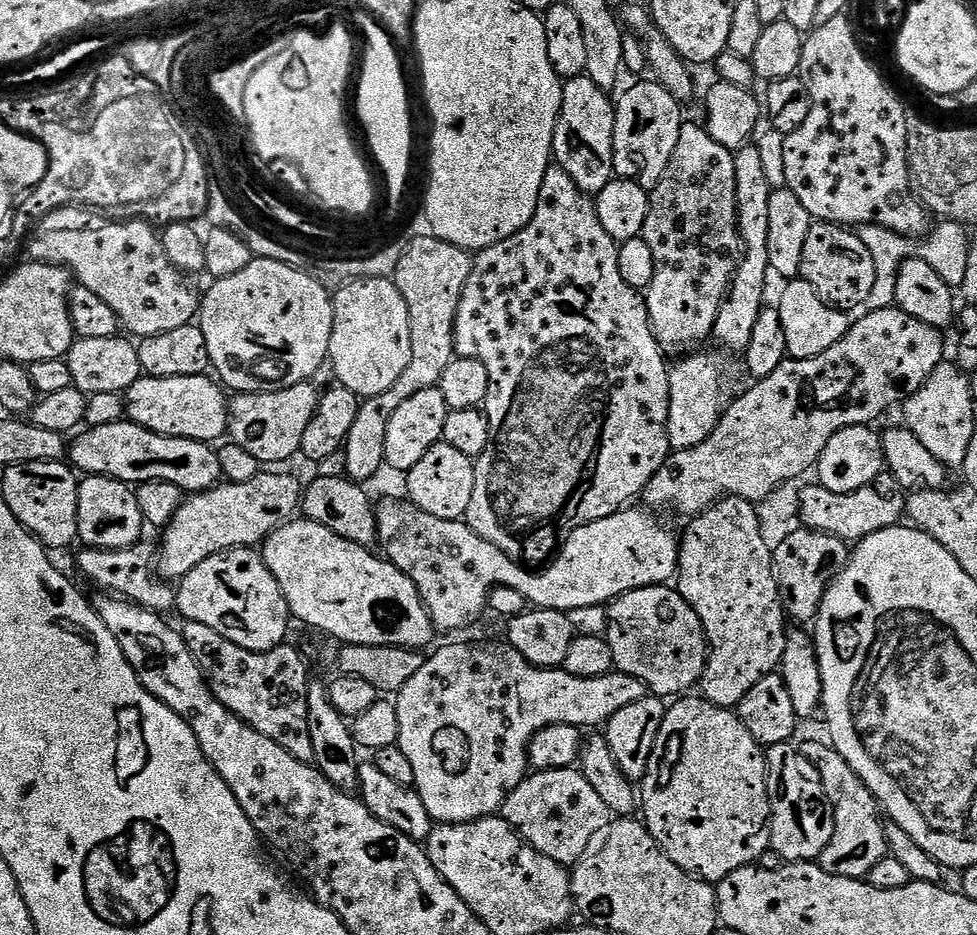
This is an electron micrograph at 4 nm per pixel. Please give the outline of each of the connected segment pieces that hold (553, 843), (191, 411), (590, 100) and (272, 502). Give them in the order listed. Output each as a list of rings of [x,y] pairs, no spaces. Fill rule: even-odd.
[[[575,767],[550,768],[547,772],[533,771],[525,776],[504,800],[502,818],[531,847],[546,858],[565,866],[575,865],[593,847],[592,839],[599,837],[610,823],[606,802],[598,798]]]
[[[208,374],[194,378],[154,378],[141,375],[140,380],[123,393],[125,417],[163,436],[219,441],[219,436],[223,437],[228,430],[230,400],[227,395],[224,397],[225,389],[219,383],[216,385],[210,377]]]
[[[587,75],[564,80],[562,106],[554,130],[552,155],[555,163],[580,189],[589,194],[603,190],[616,176],[614,170],[614,118],[616,105],[607,91],[600,89]]]
[[[261,470],[257,476],[250,478],[250,482],[234,482],[229,484],[221,482],[209,492],[198,492],[189,495],[184,505],[174,514],[174,518],[162,530],[164,541],[158,544],[158,572],[165,581],[178,582],[198,562],[206,562],[219,552],[225,552],[231,548],[255,549],[263,545],[264,539],[275,529],[287,524],[301,511],[302,508],[302,484],[299,484],[292,476],[280,472],[284,470]]]

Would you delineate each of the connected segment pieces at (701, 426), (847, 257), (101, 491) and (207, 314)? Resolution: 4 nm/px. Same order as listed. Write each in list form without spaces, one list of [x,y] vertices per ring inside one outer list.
[[[700,350],[677,359],[671,365],[668,377],[670,378],[669,445],[676,450],[693,448],[716,429],[726,407],[724,372],[720,369],[720,360],[716,356],[707,356],[704,350]]]
[[[813,223],[810,234],[806,237],[806,247],[802,249],[802,270],[800,276],[818,290],[822,302],[826,302],[839,312],[855,313],[855,308],[863,309],[870,298],[870,289],[876,281],[876,267],[874,258],[870,258],[870,250],[862,246],[862,242],[856,237],[855,231],[839,224]]]
[[[84,476],[79,486],[76,534],[84,548],[118,550],[141,543],[146,525],[133,485],[105,476]]]
[[[254,258],[246,270],[213,279],[211,283],[208,293],[205,291],[200,301],[198,323],[206,337],[210,365],[224,375],[225,385],[239,382],[239,368],[248,372],[256,368],[257,378],[265,380],[268,383],[265,385],[289,388],[311,381],[312,375],[320,367],[325,367],[332,333],[332,296],[329,289],[323,288],[314,277],[277,260]]]

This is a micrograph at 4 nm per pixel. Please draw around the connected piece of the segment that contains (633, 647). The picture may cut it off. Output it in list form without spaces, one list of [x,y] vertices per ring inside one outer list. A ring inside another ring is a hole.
[[[672,586],[636,588],[612,601],[607,609],[608,627],[606,639],[612,651],[615,671],[625,672],[648,687],[649,693],[661,698],[680,698],[697,687],[708,661],[708,639],[698,614]]]

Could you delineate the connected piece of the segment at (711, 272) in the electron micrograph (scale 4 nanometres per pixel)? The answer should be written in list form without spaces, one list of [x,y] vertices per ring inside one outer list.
[[[685,122],[678,134],[678,146],[674,146],[674,154],[670,154],[670,162],[658,186],[651,189],[648,197],[648,213],[642,238],[654,254],[654,278],[646,290],[646,303],[652,329],[665,357],[683,357],[699,349],[703,345],[700,343],[712,336],[720,303],[736,272],[736,261],[741,255],[742,245],[736,225],[735,161],[733,152],[710,138],[707,127],[700,125],[699,128],[692,122]]]

